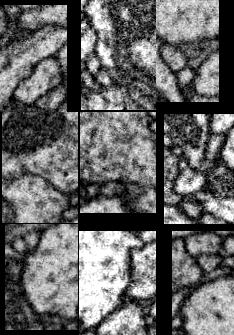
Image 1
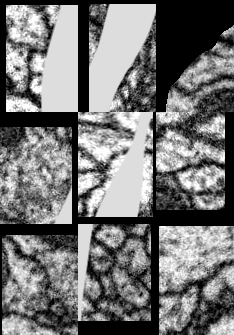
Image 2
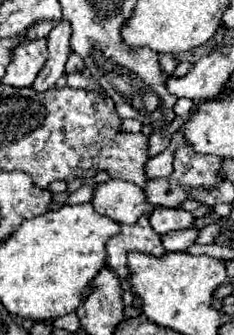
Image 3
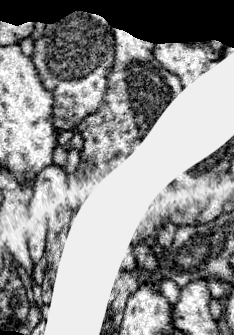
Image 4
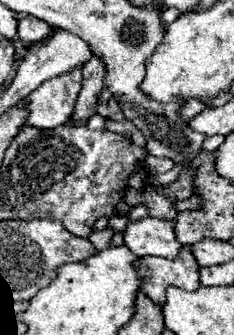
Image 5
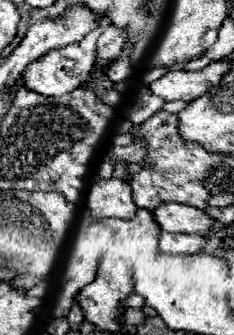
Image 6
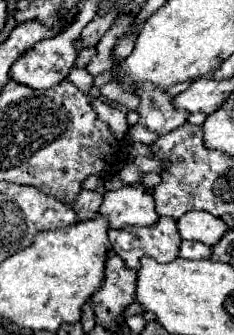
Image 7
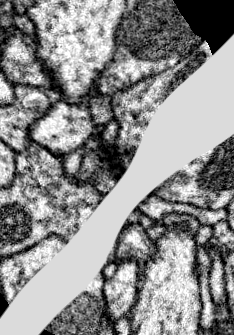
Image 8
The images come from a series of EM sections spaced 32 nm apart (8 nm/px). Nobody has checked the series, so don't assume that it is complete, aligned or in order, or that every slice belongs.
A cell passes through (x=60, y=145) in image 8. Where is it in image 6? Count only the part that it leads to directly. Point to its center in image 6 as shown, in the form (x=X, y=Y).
(x=106, y=199)

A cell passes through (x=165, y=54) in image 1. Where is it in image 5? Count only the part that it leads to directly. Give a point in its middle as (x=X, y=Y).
(x=195, y=106)

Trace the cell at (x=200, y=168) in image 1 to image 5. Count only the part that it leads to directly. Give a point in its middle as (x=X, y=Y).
(x=123, y=36)

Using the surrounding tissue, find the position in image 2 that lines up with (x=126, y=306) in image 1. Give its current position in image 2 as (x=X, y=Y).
(x=189, y=298)

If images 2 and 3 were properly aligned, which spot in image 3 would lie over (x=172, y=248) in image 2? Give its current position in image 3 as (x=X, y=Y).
(x=54, y=268)

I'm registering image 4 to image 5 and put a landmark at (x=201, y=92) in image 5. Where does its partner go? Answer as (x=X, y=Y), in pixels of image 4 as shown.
(x=229, y=298)

